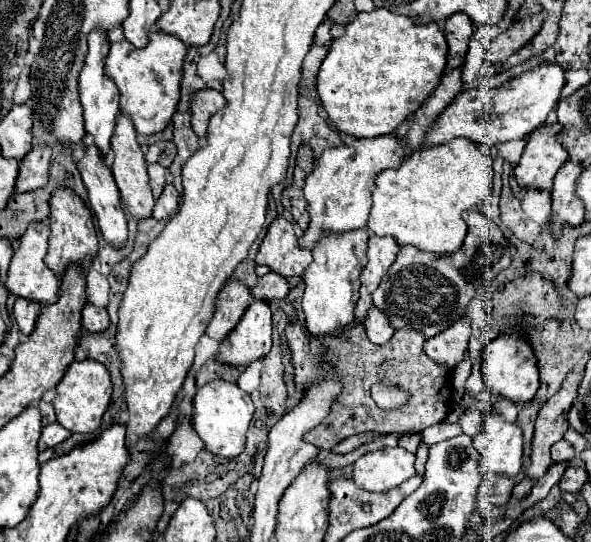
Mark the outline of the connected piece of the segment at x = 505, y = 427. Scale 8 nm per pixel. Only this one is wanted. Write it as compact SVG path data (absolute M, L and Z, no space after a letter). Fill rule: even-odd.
M491 411L481 431L473 439L481 455L481 467L491 475L515 477L523 465L523 433L517 423L505 421Z

